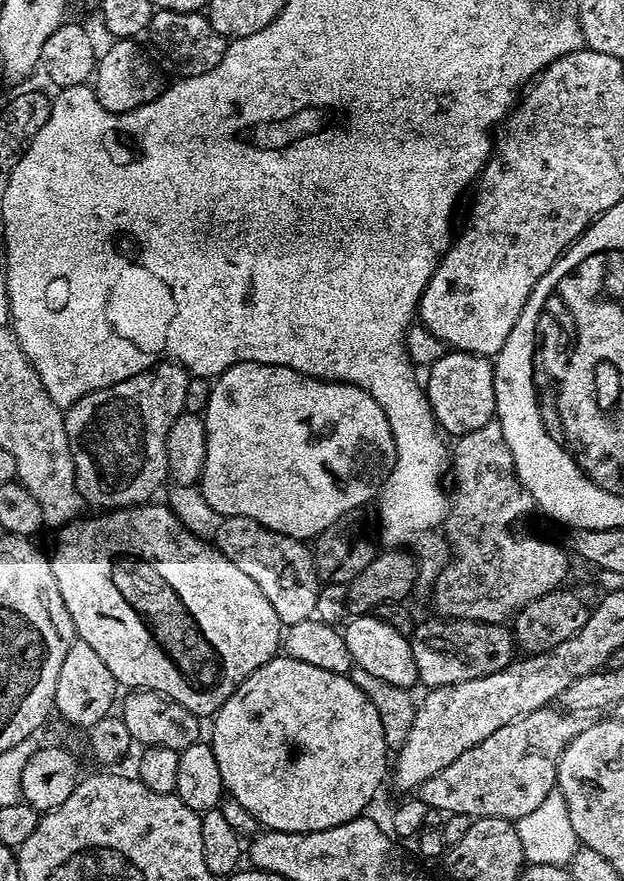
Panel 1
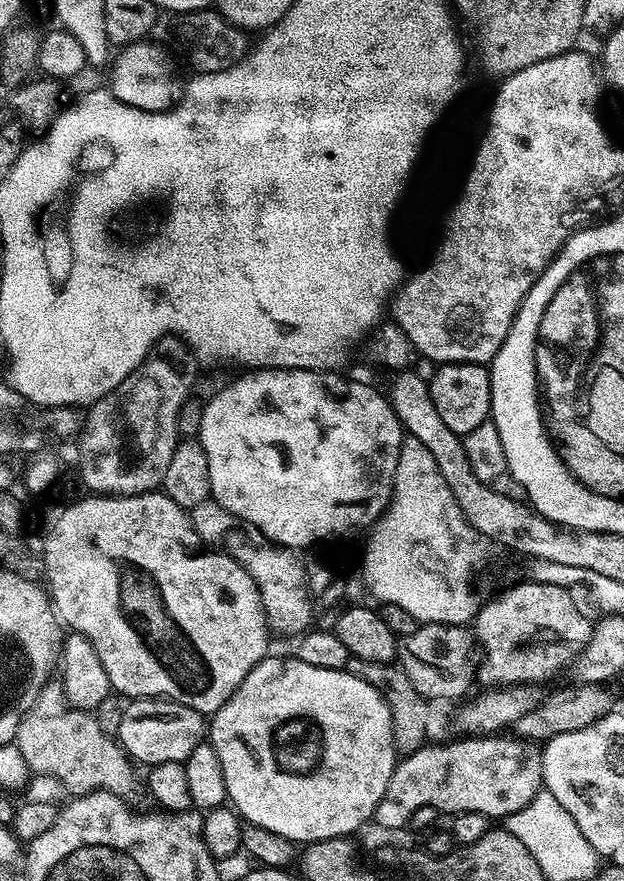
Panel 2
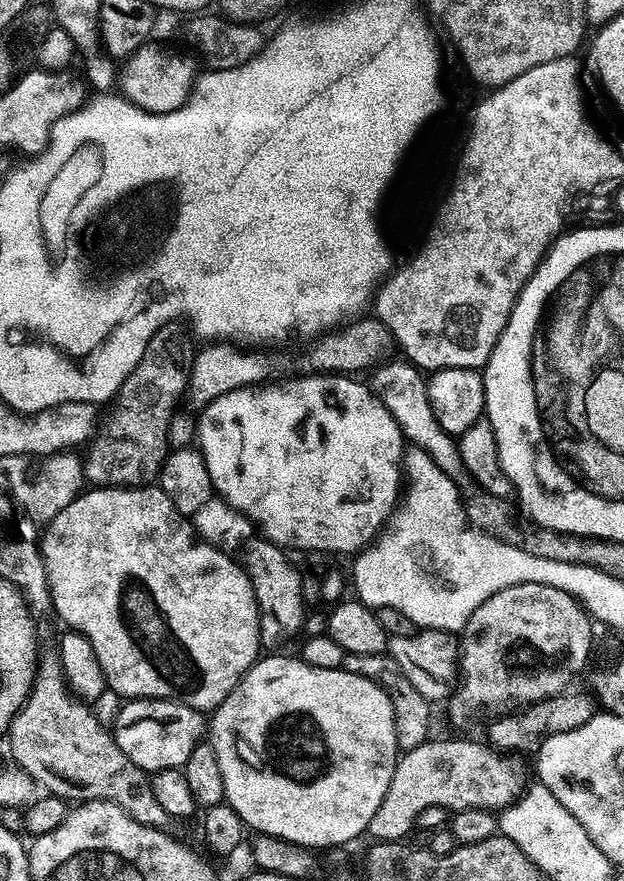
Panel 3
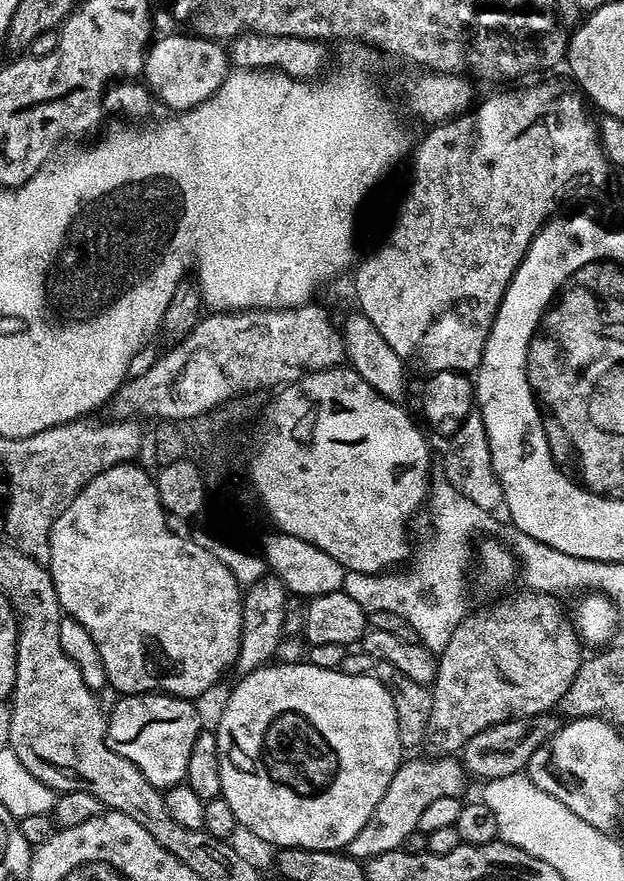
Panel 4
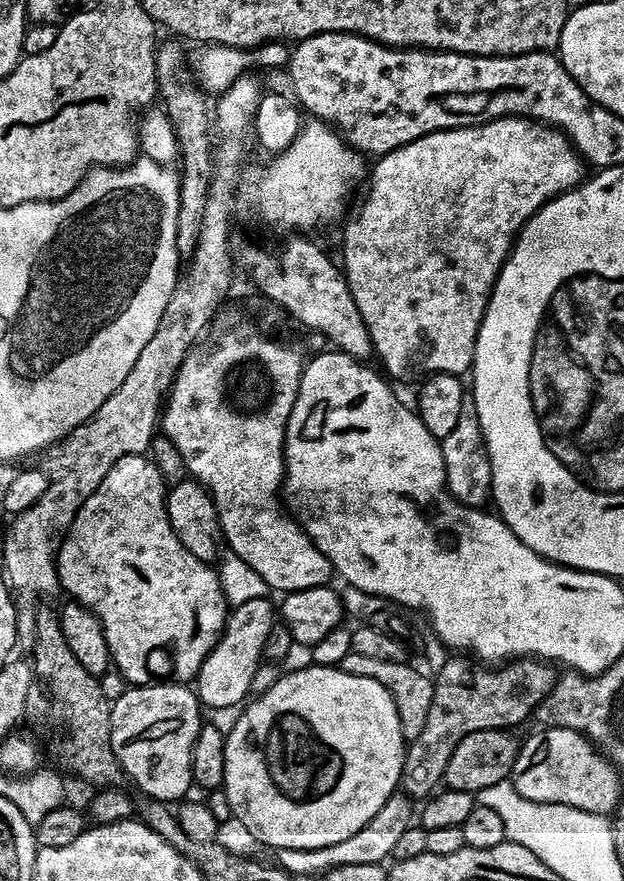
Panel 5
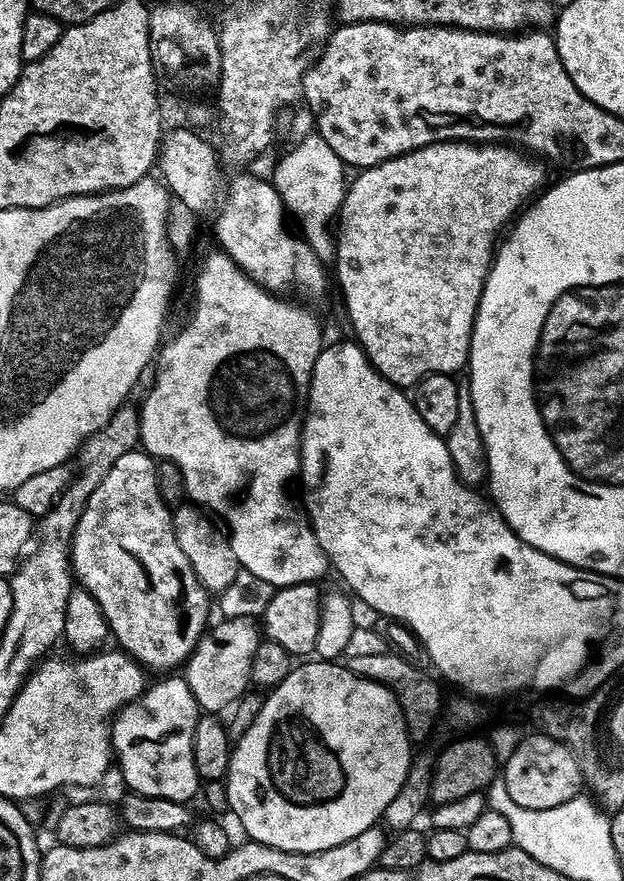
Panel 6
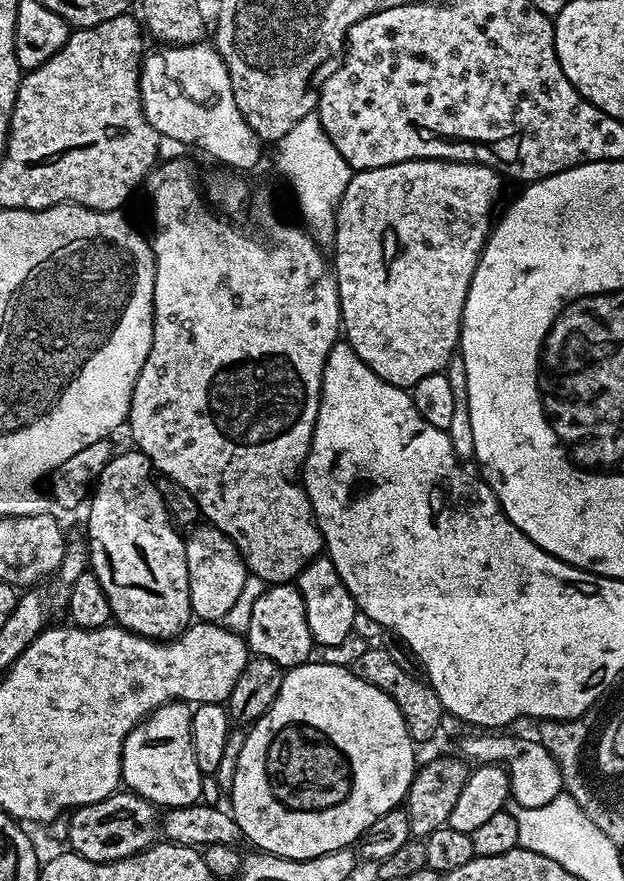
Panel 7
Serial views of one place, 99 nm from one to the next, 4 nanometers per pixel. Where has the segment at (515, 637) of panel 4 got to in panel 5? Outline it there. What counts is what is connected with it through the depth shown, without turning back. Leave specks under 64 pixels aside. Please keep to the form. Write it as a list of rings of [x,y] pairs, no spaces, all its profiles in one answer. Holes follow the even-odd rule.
[[[450,658],[442,666],[442,670],[435,673],[434,676],[434,702],[430,702],[430,714],[426,717],[426,726],[422,726],[422,734],[418,734],[418,738],[414,738],[407,745],[404,753],[404,765],[402,766],[402,774],[400,775],[399,787],[402,789],[403,795],[411,798],[413,801],[420,802],[425,798],[433,795],[437,791],[438,785],[443,781],[444,771],[446,770],[446,762],[450,762],[450,754],[454,754],[454,746],[458,746],[458,742],[462,742],[462,738],[466,738],[466,734],[474,734],[478,730],[494,730],[495,728],[503,728],[505,730],[515,729],[515,724],[520,724],[524,719],[531,717],[535,713],[536,707],[542,702],[558,679],[558,672],[551,663],[541,662],[535,658],[517,658],[511,662],[505,663],[503,666],[476,666],[472,672],[473,661],[468,658]]]

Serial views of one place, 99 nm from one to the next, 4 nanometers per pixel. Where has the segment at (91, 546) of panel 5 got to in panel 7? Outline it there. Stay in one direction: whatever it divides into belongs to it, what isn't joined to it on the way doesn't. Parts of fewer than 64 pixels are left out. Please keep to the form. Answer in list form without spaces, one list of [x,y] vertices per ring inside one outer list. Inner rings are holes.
[[[138,450],[131,451],[124,452],[121,456],[120,453],[113,455],[112,461],[108,463],[106,470],[102,470],[100,479],[94,485],[94,495],[87,505],[89,508],[86,551],[91,572],[102,584],[102,590],[106,590],[112,620],[119,627],[136,632],[147,640],[167,642],[173,636],[179,636],[194,620],[184,553],[185,537],[176,533],[177,525],[168,515],[162,502],[152,463],[148,461],[146,454]]]

